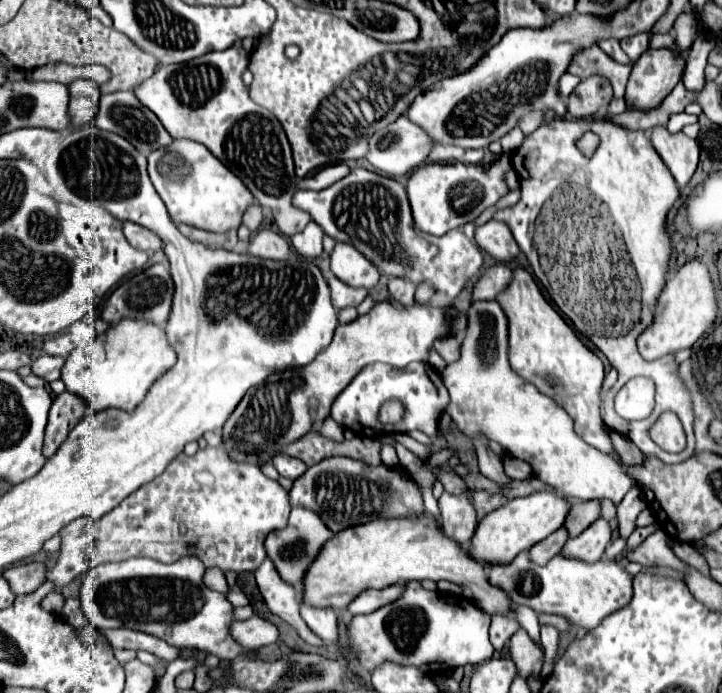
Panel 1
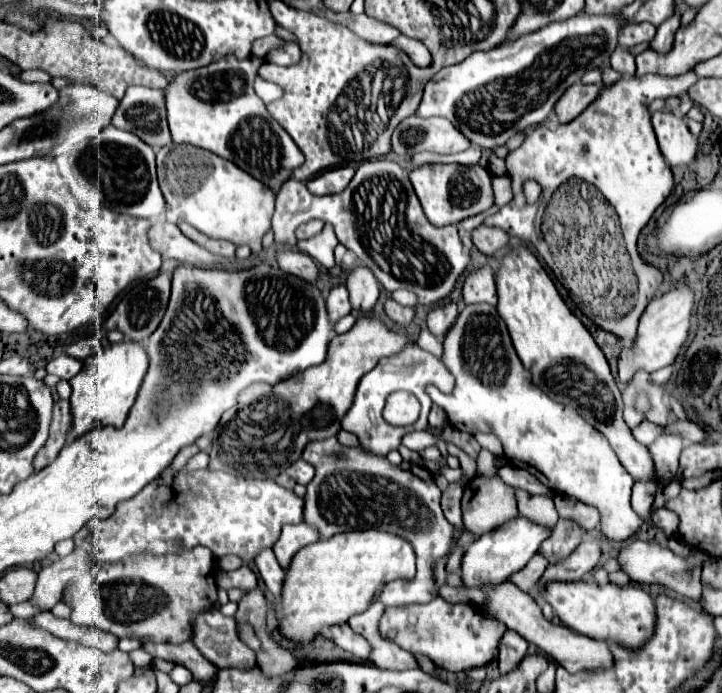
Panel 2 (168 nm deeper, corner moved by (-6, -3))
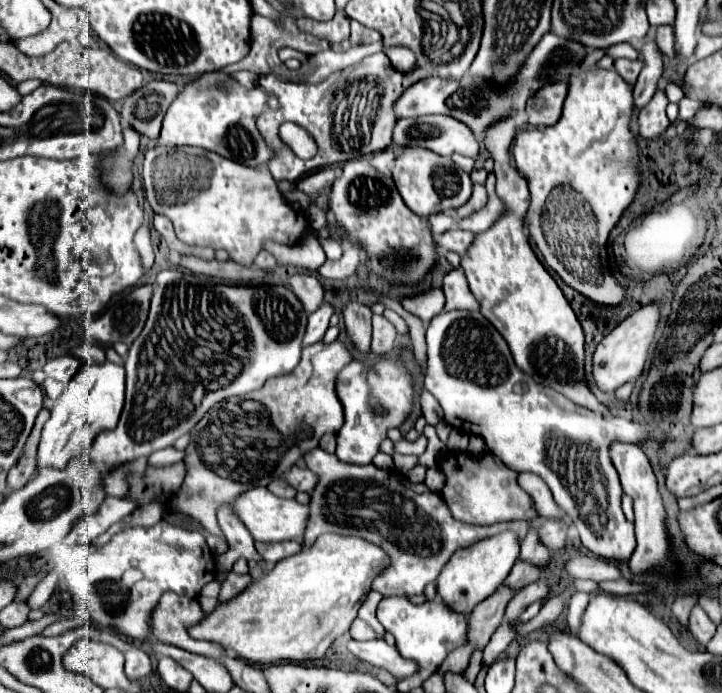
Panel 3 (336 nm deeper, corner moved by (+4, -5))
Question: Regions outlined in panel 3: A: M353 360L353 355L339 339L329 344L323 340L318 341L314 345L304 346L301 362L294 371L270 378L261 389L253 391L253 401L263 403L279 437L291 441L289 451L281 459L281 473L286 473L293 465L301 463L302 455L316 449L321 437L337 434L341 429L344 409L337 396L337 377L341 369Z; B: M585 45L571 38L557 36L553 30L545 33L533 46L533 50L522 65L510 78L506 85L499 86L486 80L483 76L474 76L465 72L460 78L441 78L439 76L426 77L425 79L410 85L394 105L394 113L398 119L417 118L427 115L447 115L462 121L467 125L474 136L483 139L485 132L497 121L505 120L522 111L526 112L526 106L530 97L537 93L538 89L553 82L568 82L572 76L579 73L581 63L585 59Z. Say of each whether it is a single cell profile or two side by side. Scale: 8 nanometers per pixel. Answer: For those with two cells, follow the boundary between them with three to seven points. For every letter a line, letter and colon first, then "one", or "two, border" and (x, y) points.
A: one
B: one

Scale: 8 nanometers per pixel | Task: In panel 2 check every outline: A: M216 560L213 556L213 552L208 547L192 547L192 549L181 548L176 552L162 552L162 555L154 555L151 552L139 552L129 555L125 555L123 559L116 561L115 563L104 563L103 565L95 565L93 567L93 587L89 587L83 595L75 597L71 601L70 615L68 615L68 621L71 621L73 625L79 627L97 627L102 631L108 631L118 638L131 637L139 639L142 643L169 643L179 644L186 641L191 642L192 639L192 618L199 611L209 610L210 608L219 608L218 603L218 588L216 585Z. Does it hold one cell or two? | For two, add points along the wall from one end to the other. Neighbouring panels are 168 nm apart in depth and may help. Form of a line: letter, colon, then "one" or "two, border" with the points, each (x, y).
A: one

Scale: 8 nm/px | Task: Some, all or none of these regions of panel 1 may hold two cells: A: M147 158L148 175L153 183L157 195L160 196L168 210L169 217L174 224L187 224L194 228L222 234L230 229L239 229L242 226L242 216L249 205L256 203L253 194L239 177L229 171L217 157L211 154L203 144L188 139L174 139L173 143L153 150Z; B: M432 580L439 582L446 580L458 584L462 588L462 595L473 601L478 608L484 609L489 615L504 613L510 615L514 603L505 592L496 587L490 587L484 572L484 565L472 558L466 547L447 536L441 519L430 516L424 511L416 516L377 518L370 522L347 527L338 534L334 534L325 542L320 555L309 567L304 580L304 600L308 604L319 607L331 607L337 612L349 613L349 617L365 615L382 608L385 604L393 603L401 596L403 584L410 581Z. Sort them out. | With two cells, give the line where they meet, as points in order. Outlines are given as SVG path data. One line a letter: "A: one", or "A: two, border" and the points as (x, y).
A: one
B: two, border (402, 585), (394, 584), (382, 588), (365, 589), (346, 606), (345, 611)

